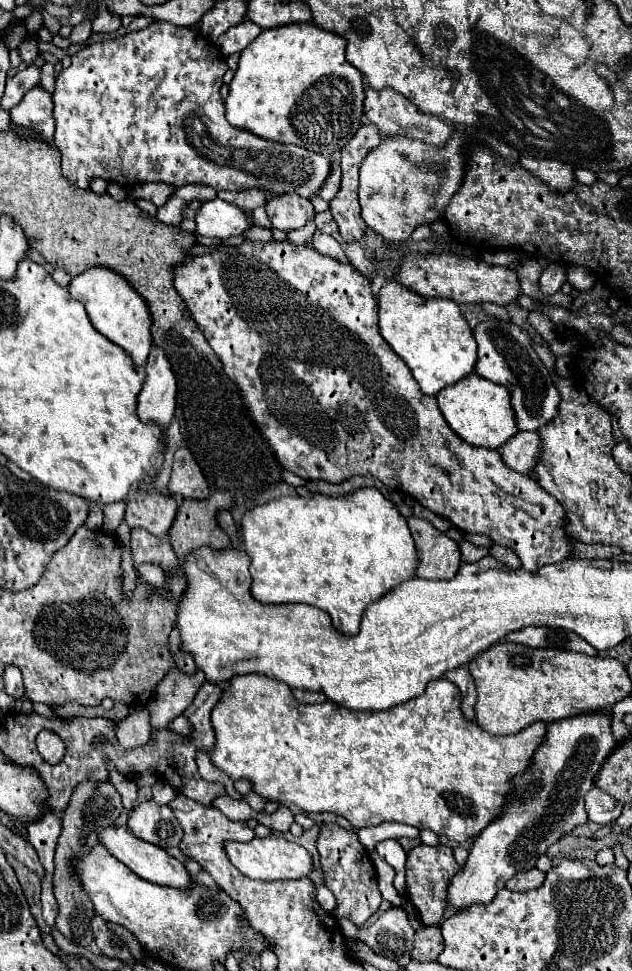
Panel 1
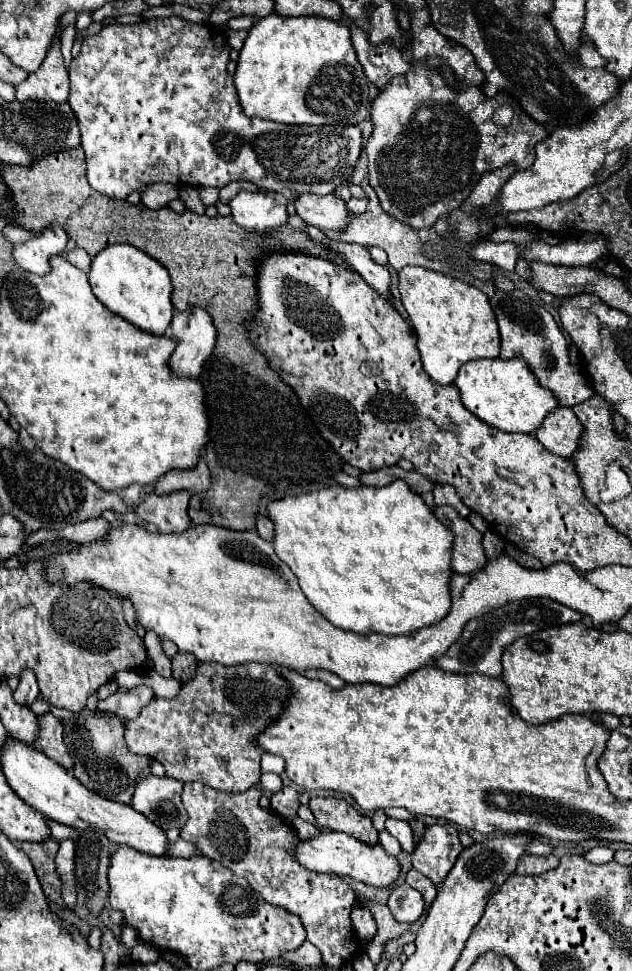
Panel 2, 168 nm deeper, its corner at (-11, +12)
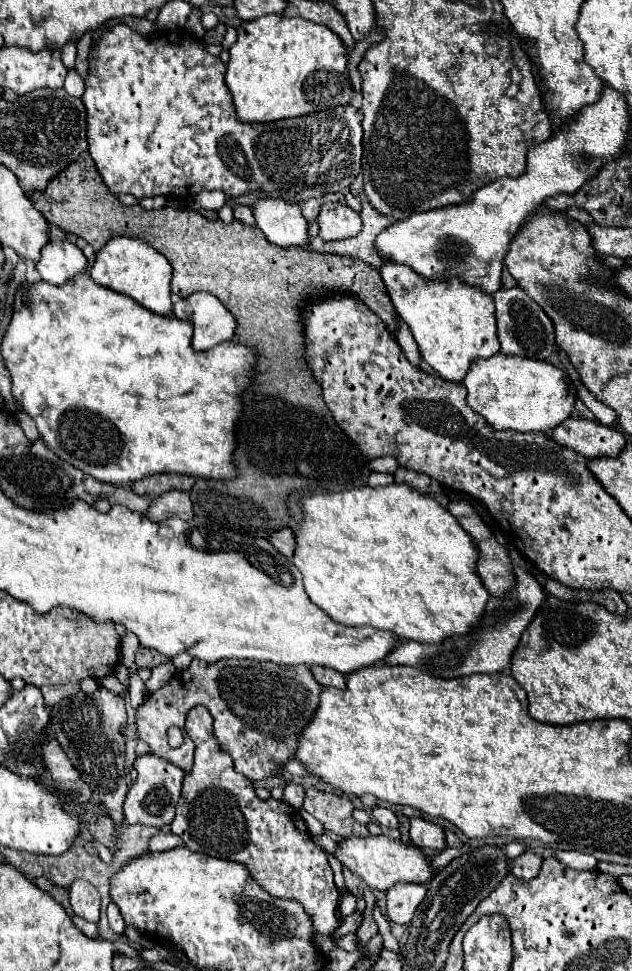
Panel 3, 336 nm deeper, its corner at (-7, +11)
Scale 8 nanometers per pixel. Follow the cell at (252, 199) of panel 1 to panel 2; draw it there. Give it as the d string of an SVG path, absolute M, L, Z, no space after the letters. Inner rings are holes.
M230 182L228 186L224 186L224 188L220 190L218 202L228 204L228 202L230 202L230 198L234 198L238 190L248 190L248 192L254 192L254 190L258 190L258 188L256 188L254 184L250 184L250 182Z

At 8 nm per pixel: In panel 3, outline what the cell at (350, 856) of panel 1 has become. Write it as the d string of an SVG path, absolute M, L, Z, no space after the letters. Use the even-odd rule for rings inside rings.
M314 787L306 789L304 797L304 811L314 815L326 831L332 831L340 835L342 839L346 837L368 837L368 829L360 825L354 817L354 805L346 795L334 795L334 793L322 793Z

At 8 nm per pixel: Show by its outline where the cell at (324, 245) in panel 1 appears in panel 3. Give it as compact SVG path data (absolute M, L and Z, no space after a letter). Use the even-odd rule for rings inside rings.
M384 263L380 267L380 277L386 285L386 291L394 303L396 313L408 323L418 349L422 353L422 359L446 381L462 381L470 363L478 357L492 357L500 351L498 335L496 335L496 319L494 319L494 301L488 293L482 293L478 287L470 287L462 283L460 279L448 277L444 281L434 279L422 279L416 271L410 271L410 267L400 263Z

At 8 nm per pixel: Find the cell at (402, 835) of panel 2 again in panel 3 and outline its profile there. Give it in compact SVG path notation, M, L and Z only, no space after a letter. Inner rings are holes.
M376 807L372 811L372 819L378 821L382 827L388 827L388 829L398 829L398 817L390 811L390 809L384 809L384 807Z

